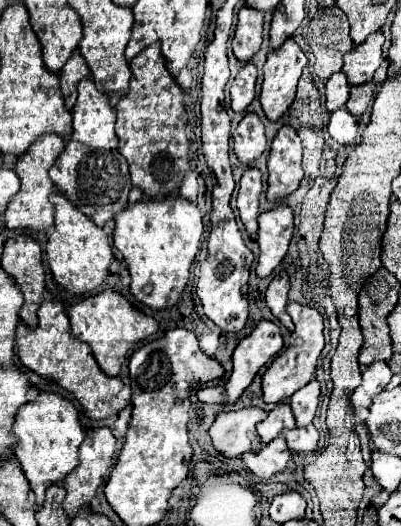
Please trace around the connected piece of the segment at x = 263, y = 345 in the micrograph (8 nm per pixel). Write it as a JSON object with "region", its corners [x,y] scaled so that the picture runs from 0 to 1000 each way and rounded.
{"region":[[[656,606],[636,629],[626,637],[616,637],[611,644],[601,644],[601,652],[591,656],[586,671],[581,671],[581,709],[571,717],[571,724],[561,728],[561,755],[551,755],[551,740],[501,740],[491,743],[491,755],[496,762],[516,766],[516,770],[541,770],[541,766],[556,766],[556,770],[581,770],[596,762],[601,747],[626,732],[626,724],[636,721],[641,705],[666,690],[676,686],[681,679],[691,679],[706,663],[706,644],[701,644],[701,633],[696,633],[696,622],[666,606]]]}

